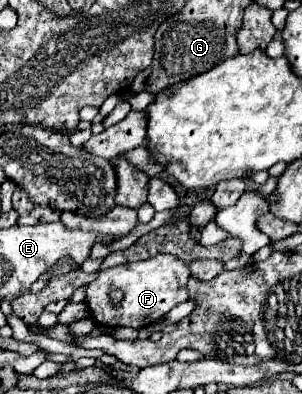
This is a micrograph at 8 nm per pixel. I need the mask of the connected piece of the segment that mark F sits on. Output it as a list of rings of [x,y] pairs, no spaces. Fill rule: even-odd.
[[[157,254],[157,258],[149,258],[143,262],[129,262],[115,268],[105,268],[99,272],[97,280],[87,286],[87,306],[97,324],[117,324],[131,328],[145,328],[157,320],[161,320],[173,306],[189,300],[187,280],[191,272],[189,266],[171,254]],[[117,286],[125,290],[125,302],[121,306],[113,306],[109,302],[109,288]]]

